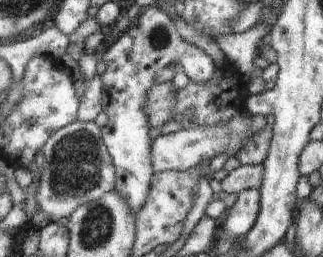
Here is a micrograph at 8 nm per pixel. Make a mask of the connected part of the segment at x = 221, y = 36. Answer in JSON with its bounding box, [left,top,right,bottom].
[210,21,271,77]

